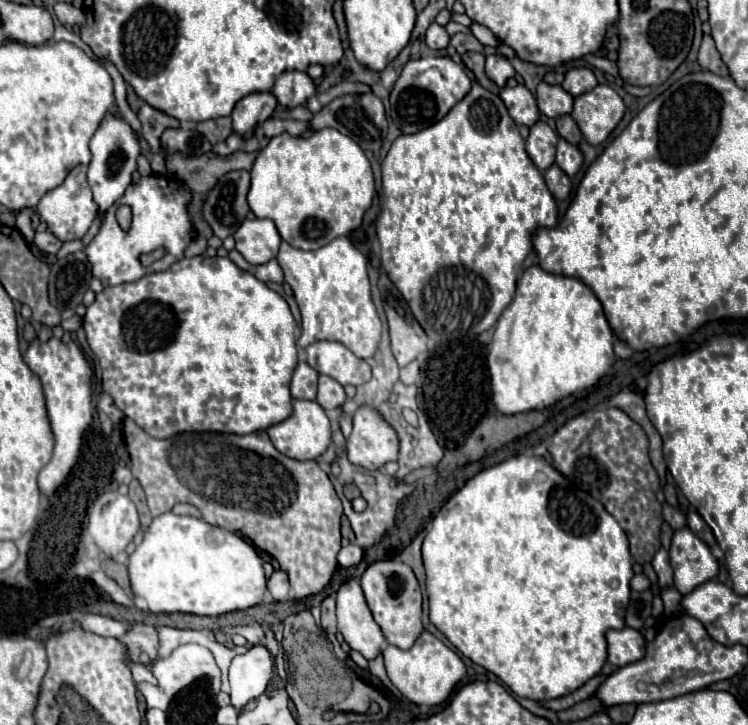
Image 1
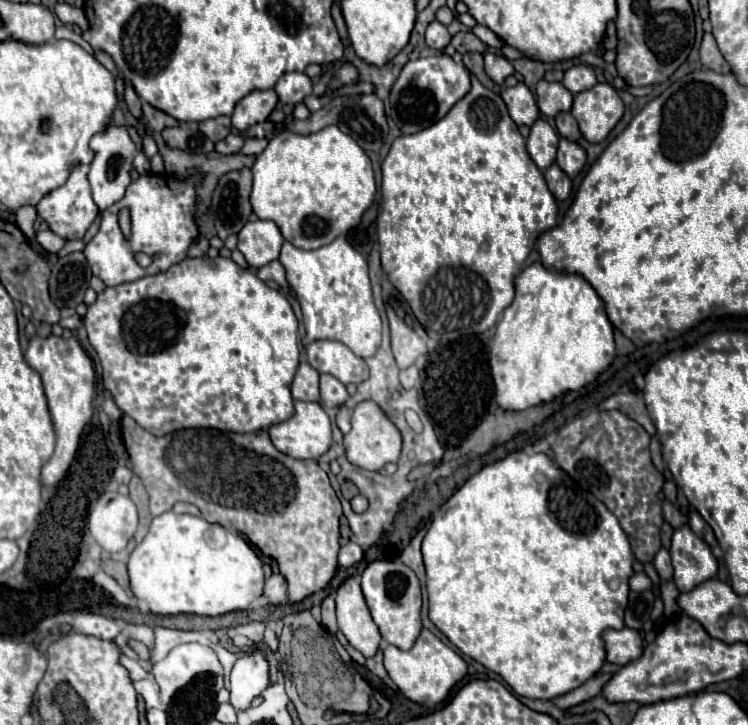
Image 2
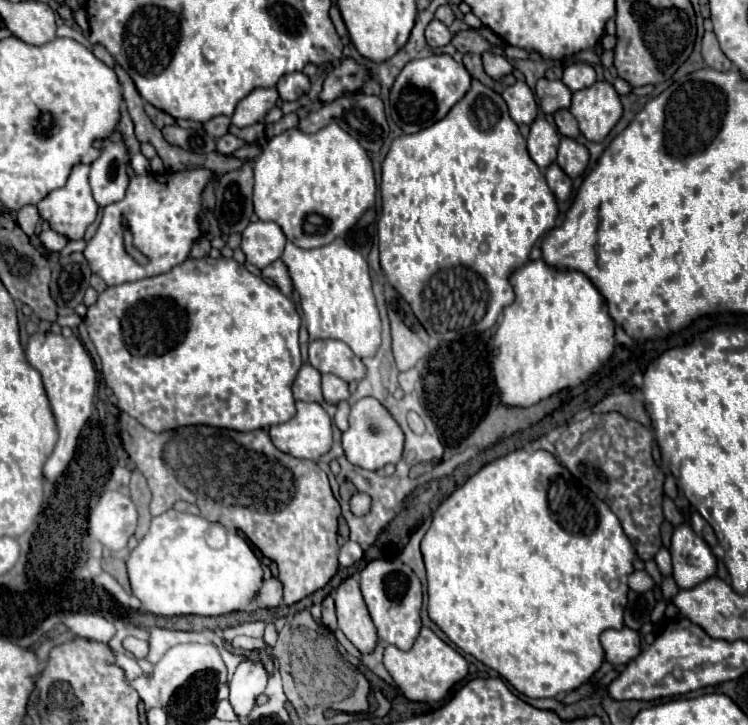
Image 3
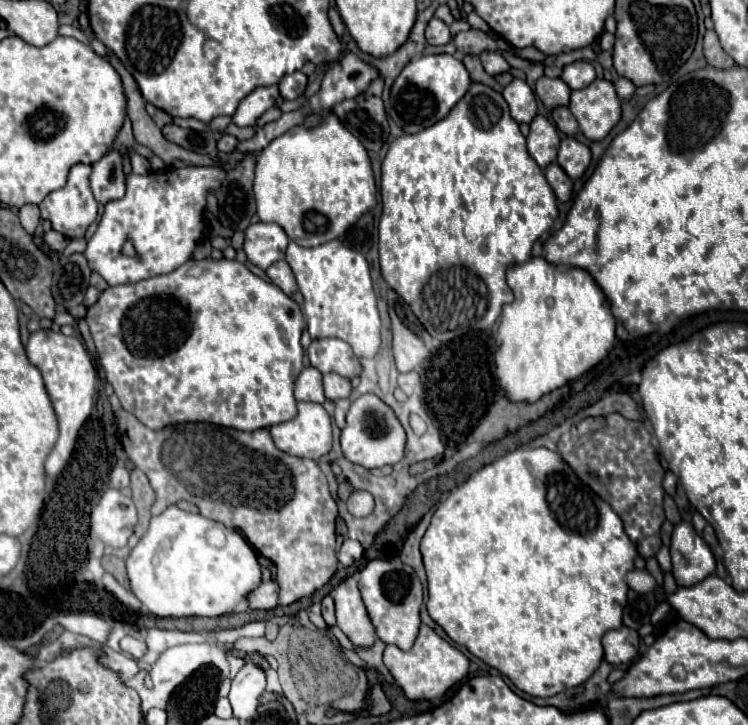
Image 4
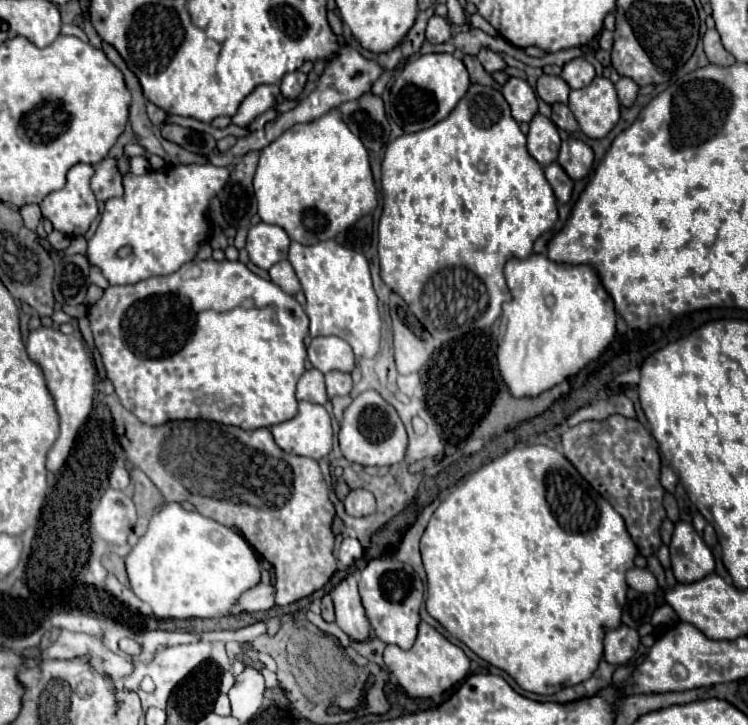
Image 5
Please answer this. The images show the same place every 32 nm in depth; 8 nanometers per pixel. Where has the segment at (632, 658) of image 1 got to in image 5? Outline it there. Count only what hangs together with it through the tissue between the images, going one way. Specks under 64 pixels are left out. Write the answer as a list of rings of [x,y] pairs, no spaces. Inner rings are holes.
[[[620,624],[620,628],[608,630],[604,636],[604,660],[616,666],[628,664],[638,650],[638,634],[634,628]]]

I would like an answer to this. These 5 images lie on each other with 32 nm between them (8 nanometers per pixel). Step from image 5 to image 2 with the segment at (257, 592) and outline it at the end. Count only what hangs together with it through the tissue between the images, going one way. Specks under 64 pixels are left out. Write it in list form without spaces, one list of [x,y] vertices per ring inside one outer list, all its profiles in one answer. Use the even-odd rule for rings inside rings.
[[[272,574],[272,576],[266,580],[264,598],[268,600],[268,604],[274,604],[274,606],[286,602],[286,582],[284,582],[282,574]]]

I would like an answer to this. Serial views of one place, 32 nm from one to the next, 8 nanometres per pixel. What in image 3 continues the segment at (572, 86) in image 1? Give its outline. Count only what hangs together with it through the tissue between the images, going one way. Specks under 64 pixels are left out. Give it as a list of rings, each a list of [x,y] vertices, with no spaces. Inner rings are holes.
[[[576,62],[576,64],[570,64],[564,68],[564,74],[562,74],[562,82],[572,90],[582,90],[582,88],[588,88],[596,82],[596,72],[590,64],[586,62]]]

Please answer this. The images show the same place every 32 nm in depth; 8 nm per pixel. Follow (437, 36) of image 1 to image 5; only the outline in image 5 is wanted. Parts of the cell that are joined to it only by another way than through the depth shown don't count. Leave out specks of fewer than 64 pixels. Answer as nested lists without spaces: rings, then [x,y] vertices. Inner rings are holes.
[[[432,16],[428,20],[428,28],[426,28],[426,40],[432,42],[432,44],[442,44],[446,40],[450,40],[452,34],[450,34],[450,24],[442,18],[442,16]]]

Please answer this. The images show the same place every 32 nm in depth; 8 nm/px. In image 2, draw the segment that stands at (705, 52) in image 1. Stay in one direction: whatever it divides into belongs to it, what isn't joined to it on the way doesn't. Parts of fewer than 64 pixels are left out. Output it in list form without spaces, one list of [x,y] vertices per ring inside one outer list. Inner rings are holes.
[[[704,34],[702,46],[700,46],[700,60],[706,68],[720,72],[720,74],[728,74],[730,72],[730,64],[724,60],[724,56],[718,50],[718,44],[714,40],[712,34]]]

